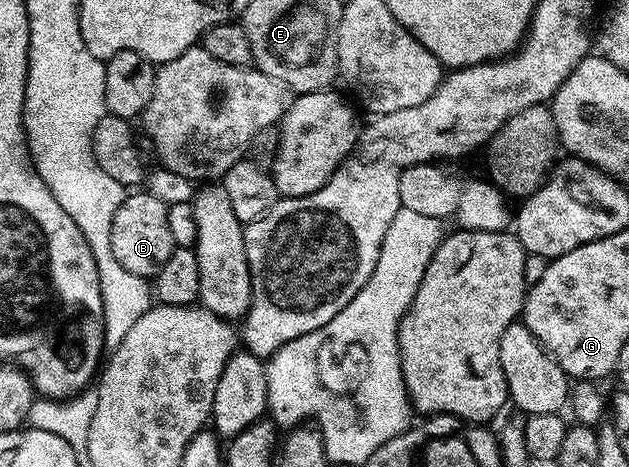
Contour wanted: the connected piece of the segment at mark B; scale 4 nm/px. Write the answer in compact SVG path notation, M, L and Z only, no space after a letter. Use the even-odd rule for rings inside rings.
M132 192L122 200L118 212L114 212L114 224L110 224L110 252L114 252L114 260L118 260L126 272L152 280L162 264L170 260L170 252L174 247L170 236L168 208L162 204L162 200L147 192Z

